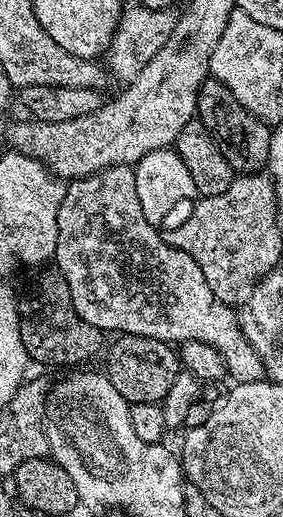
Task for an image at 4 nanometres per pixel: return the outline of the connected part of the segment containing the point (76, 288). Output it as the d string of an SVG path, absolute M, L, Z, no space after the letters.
M133 166L106 167L83 179L75 179L67 186L60 201L60 213L56 215L56 249L52 263L64 277L76 313L80 313L88 325L99 327L103 333L114 331L152 337L171 345L181 345L189 339L204 339L220 353L227 376L234 383L267 378L260 353L256 353L248 337L244 337L235 308L221 303L212 289L208 289L200 265L196 265L188 253L167 243L163 232L144 217L140 197L136 197Z

